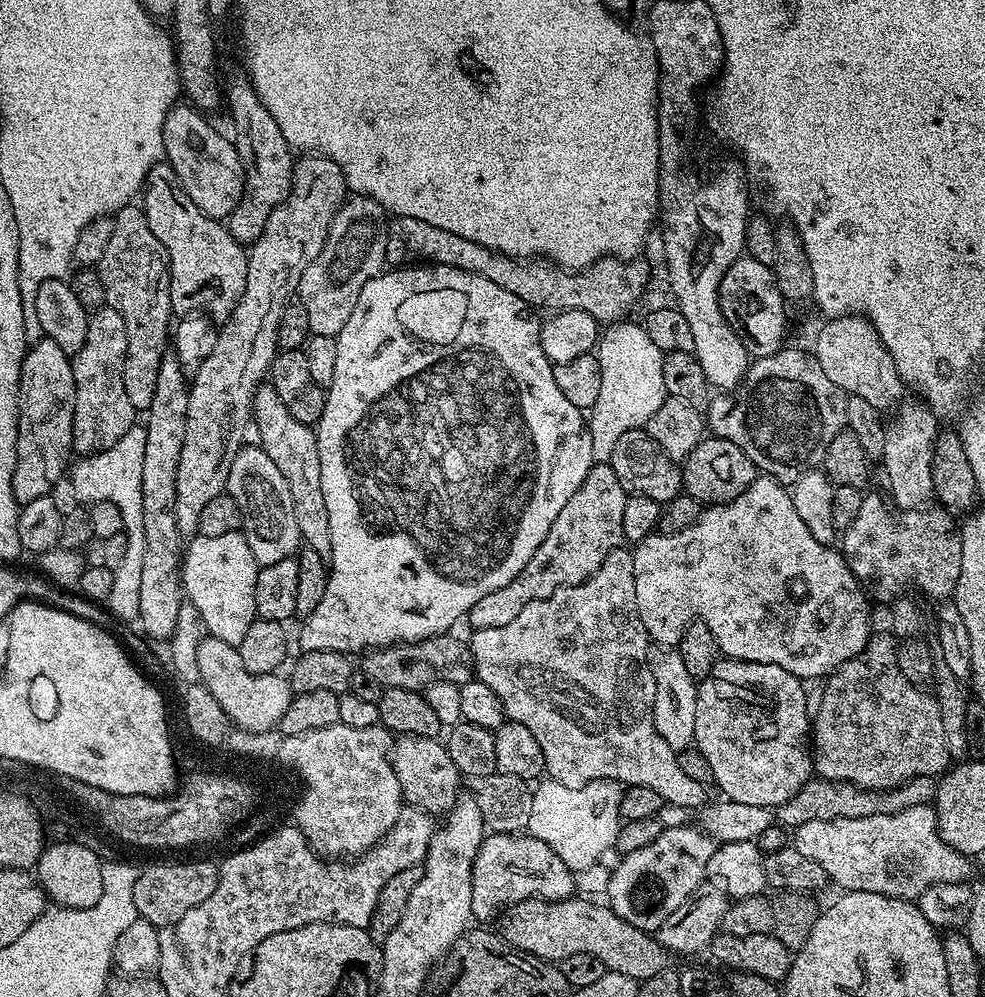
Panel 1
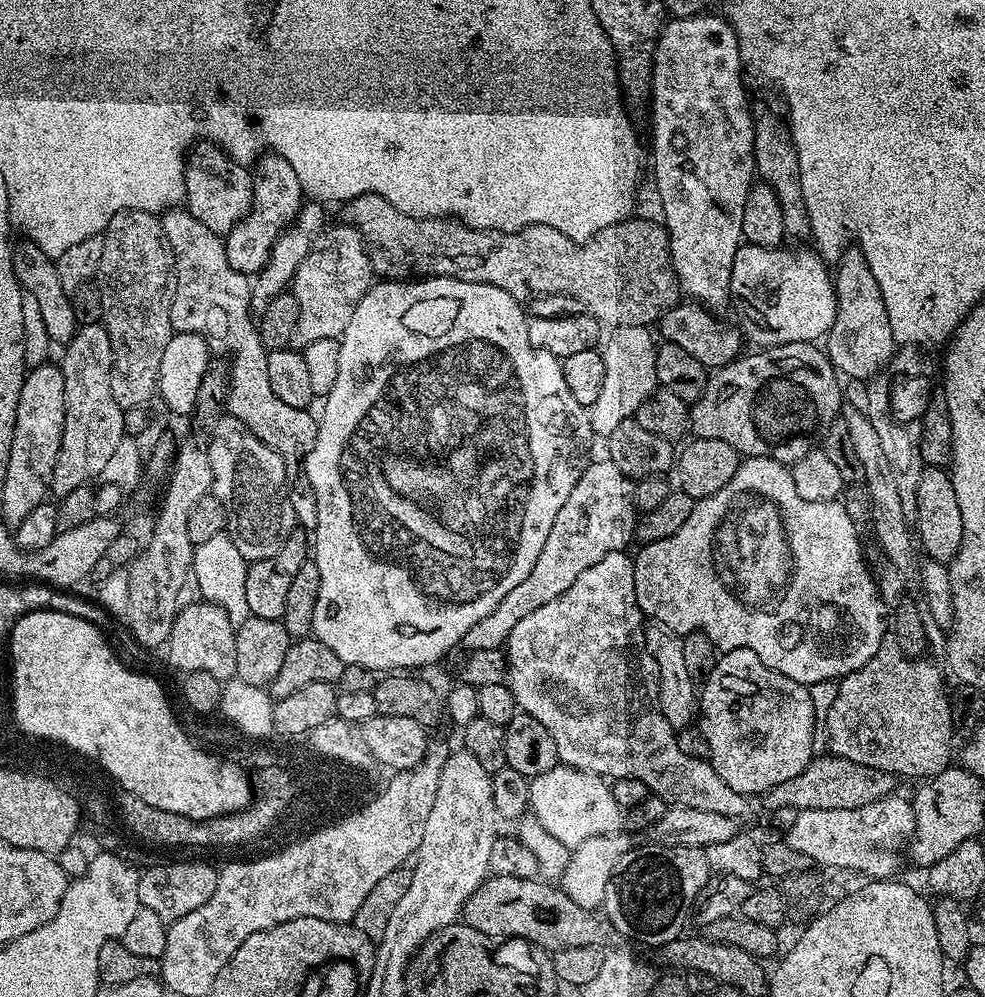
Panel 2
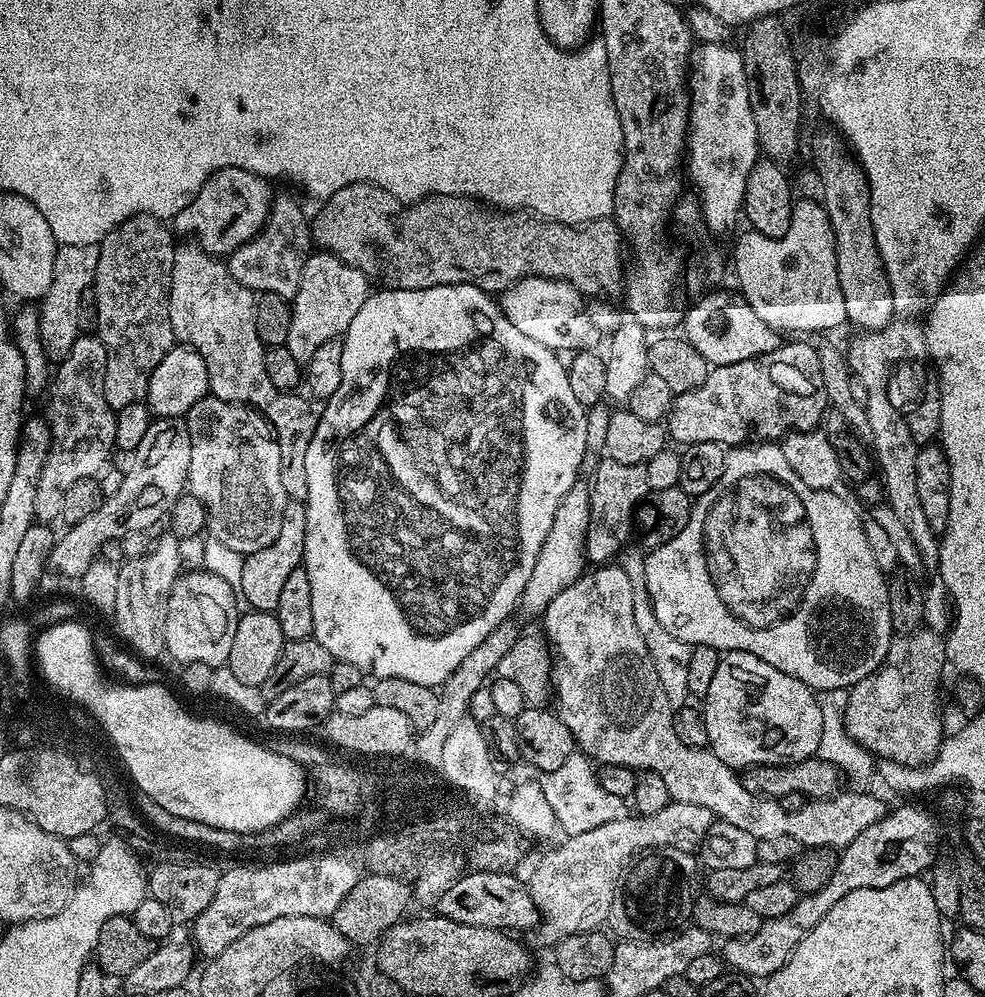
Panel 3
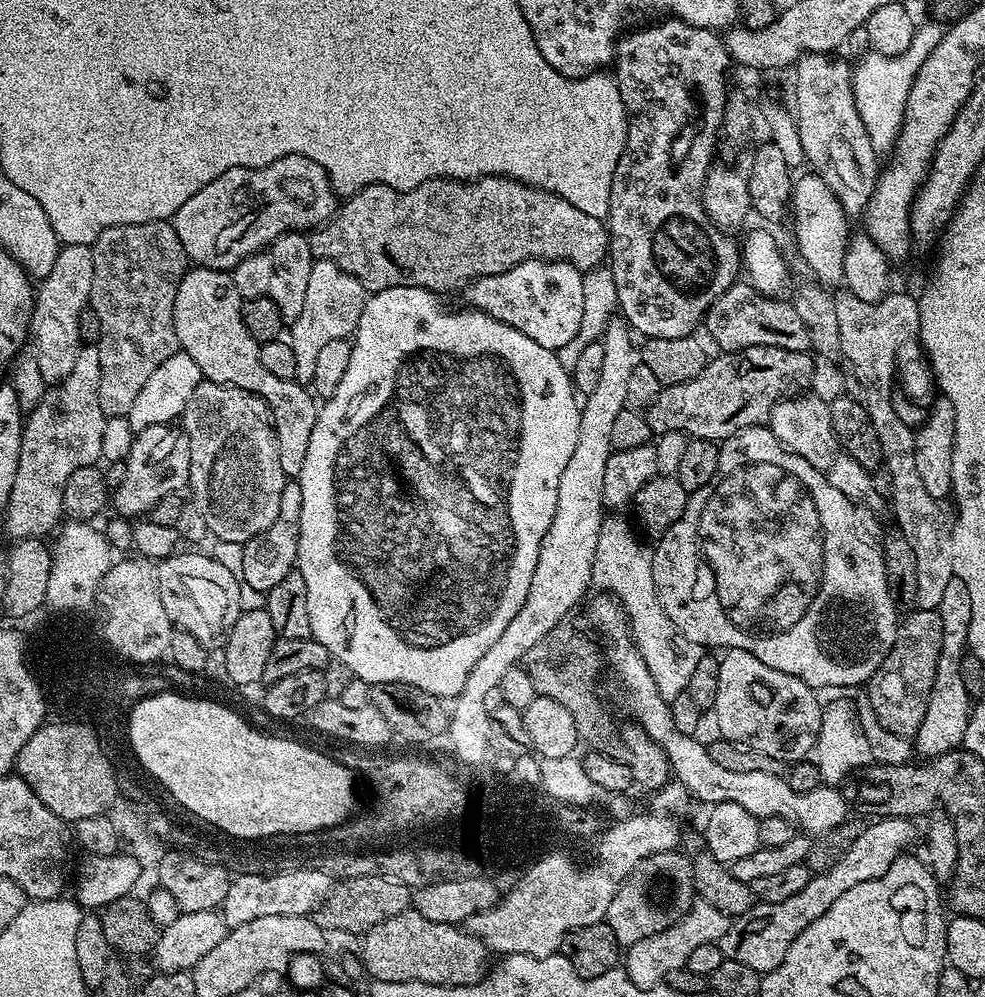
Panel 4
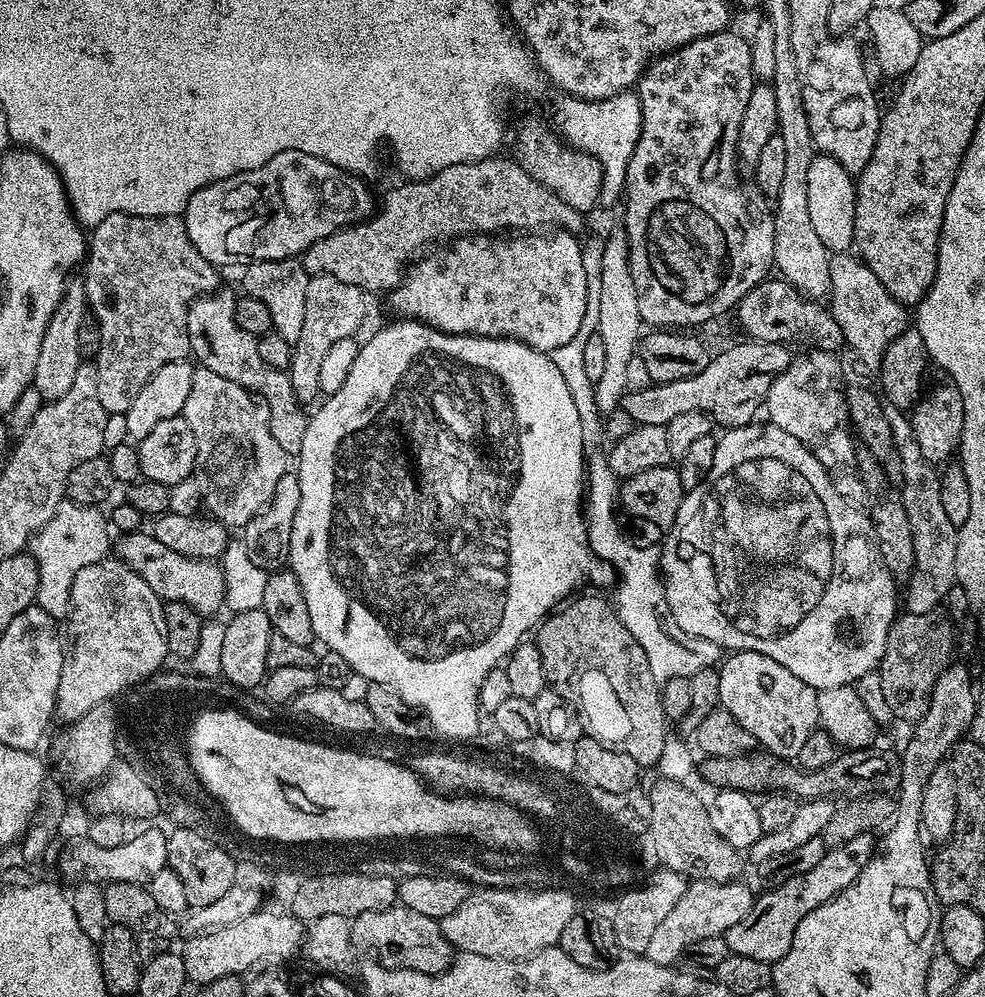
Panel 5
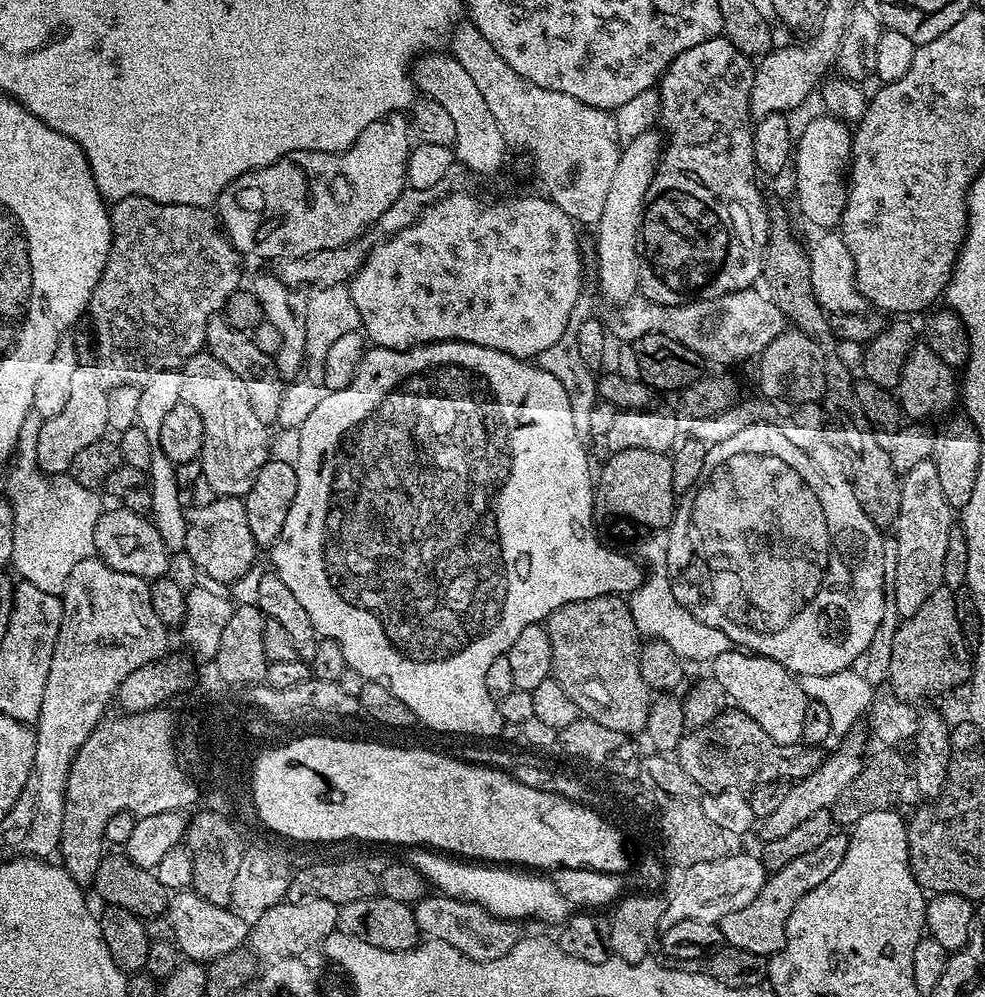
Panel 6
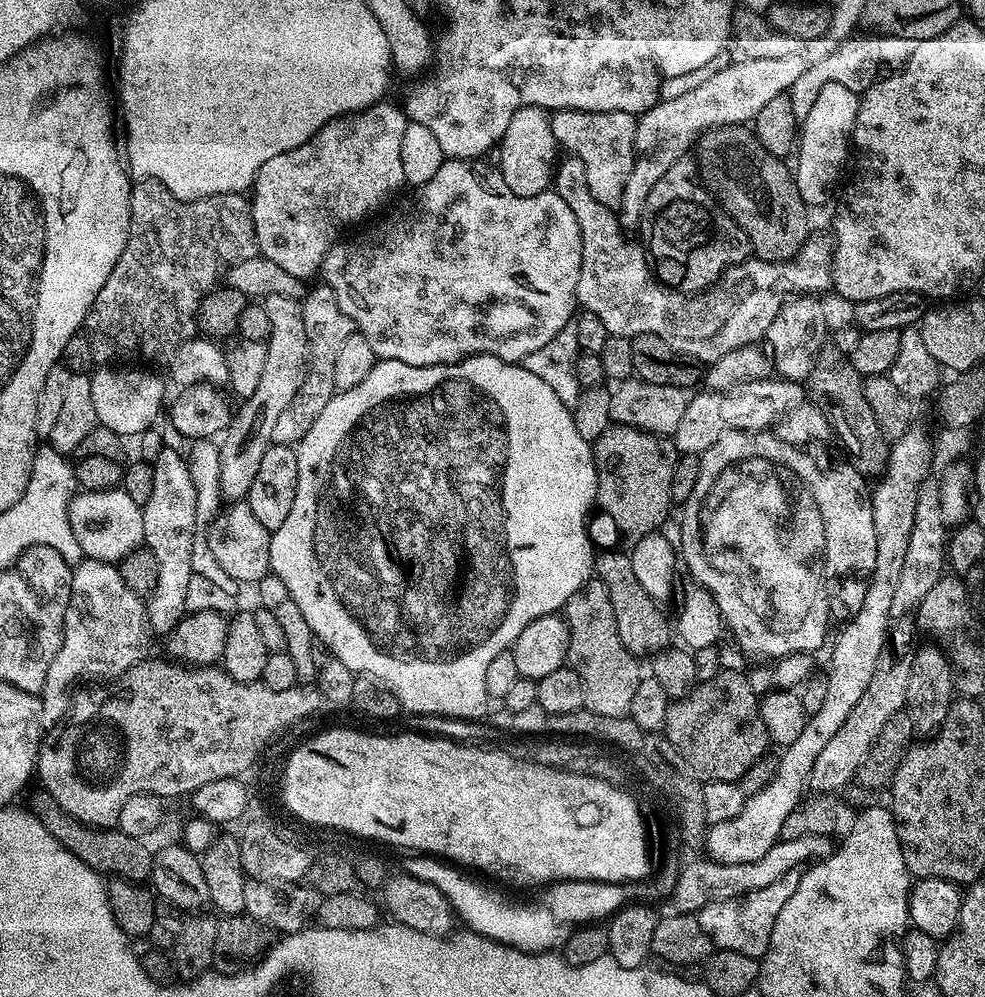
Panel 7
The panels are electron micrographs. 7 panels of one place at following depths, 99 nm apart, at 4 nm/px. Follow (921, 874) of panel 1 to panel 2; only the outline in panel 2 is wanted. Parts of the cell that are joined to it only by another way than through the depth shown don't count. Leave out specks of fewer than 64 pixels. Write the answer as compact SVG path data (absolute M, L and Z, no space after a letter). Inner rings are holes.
M893 794L878 802L870 802L870 806L858 806L854 810L801 810L794 826L786 833L786 839L794 850L806 854L813 865L825 864L828 868L845 868L848 872L861 872L864 878L886 880L897 875L900 868L900 856L896 851L903 849L912 839L912 831L916 828L916 819L912 809L912 801L906 795Z

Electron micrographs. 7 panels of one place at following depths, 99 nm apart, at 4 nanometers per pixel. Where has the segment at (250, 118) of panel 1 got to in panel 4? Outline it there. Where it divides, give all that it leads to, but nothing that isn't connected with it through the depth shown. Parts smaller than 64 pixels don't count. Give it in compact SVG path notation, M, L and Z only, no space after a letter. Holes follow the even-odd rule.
M288 232L261 252L247 256L241 264L231 269L230 275L234 286L240 288L241 296L270 298L270 302L278 306L282 318L291 322L296 320L298 313L302 311L302 301L306 298L306 282L310 282L313 263L314 257L308 245L307 235L304 232Z

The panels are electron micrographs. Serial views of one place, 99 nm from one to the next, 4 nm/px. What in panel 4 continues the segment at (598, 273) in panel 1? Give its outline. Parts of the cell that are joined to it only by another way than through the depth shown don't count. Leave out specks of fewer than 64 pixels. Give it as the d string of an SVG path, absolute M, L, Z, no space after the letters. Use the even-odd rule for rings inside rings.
M481 176L479 180L454 180L441 178L439 180L427 180L422 182L412 192L399 192L385 184L371 184L362 190L355 192L353 196L347 197L337 207L332 219L327 224L321 224L319 228L311 229L307 233L308 245L316 260L329 260L334 262L346 274L358 278L362 282L365 293L381 292L394 286L414 286L415 288L427 288L429 292L443 294L463 289L472 280L483 276L502 274L514 266L518 266L527 260L565 260L581 270L589 270L599 267L605 263L608 254L608 230L604 220L590 218L590 214L582 214L578 206L570 206L570 202L556 196L553 192L547 192L541 188L529 188L520 180L512 180L509 176Z

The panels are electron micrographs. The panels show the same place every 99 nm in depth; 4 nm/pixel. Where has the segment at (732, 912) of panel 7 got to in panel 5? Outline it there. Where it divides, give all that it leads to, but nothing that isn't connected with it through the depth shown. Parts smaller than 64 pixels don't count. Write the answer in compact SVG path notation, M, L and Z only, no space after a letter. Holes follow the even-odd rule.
M863 832L858 834L858 838L850 838L850 842L842 842L837 848L828 848L822 862L818 862L818 866L813 866L811 870L806 870L806 874L798 874L798 878L790 878L790 882L782 882L782 886L777 888L761 891L753 899L750 914L746 914L742 922L734 922L734 926L724 932L729 953L775 964L790 950L790 942L794 942L794 930L798 930L798 922L802 922L802 918L806 918L810 910L818 910L818 906L830 902L830 898L853 884L873 855L873 833Z

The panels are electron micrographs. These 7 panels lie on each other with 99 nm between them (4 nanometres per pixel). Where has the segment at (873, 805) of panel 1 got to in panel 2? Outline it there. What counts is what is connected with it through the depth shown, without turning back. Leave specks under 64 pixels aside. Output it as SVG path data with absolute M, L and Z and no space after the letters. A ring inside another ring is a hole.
M823 755L813 758L798 778L789 778L763 793L765 809L769 813L782 806L801 810L854 810L858 806L870 806L870 802L878 802L897 791L897 777L890 772L850 762L841 756Z

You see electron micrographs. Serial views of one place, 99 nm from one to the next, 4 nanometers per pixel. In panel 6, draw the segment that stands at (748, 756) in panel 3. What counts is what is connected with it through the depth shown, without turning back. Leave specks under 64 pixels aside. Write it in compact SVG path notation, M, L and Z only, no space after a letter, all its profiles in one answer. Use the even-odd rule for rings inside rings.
M733 650L718 654L714 662L714 677L727 692L727 699L741 712L745 712L774 742L779 744L801 743L803 723L809 699L799 685L797 677L786 671L778 662L765 656L749 654L744 650Z

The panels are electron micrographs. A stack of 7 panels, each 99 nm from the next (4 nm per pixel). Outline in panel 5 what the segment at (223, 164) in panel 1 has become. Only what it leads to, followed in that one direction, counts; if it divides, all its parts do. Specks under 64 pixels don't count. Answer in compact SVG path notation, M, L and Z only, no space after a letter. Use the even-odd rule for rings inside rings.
M286 150L282 154L274 154L274 158L270 158L270 162L266 162L266 166L258 166L254 170L239 172L230 178L222 178L218 182L199 188L190 198L186 210L182 213L182 219L190 242L198 250L198 254L202 254L202 258L206 258L206 262L211 264L223 266L223 264L240 263L240 266L244 266L258 260L291 260L303 257L305 250L314 246L314 242L322 242L322 238L333 236L338 229L347 228L350 224L358 224L361 220L366 220L373 215L372 192L364 184L367 183L361 177L353 176L351 172L343 172L338 166L334 166L322 158L314 158L314 154Z

